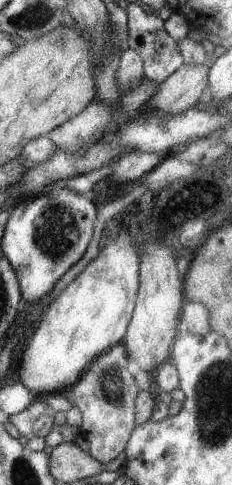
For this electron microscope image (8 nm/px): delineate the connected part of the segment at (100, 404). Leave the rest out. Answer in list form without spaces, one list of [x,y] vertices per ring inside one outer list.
[[[120,343],[99,355],[84,370],[79,380],[62,392],[72,406],[78,407],[82,412],[83,420],[79,433],[91,443],[89,452],[91,456],[104,467],[109,467],[112,459],[127,449],[126,443],[130,443],[128,437],[132,435],[136,427],[134,399],[138,395],[138,387],[126,367],[128,357],[126,357],[127,349],[124,349],[124,346]]]

